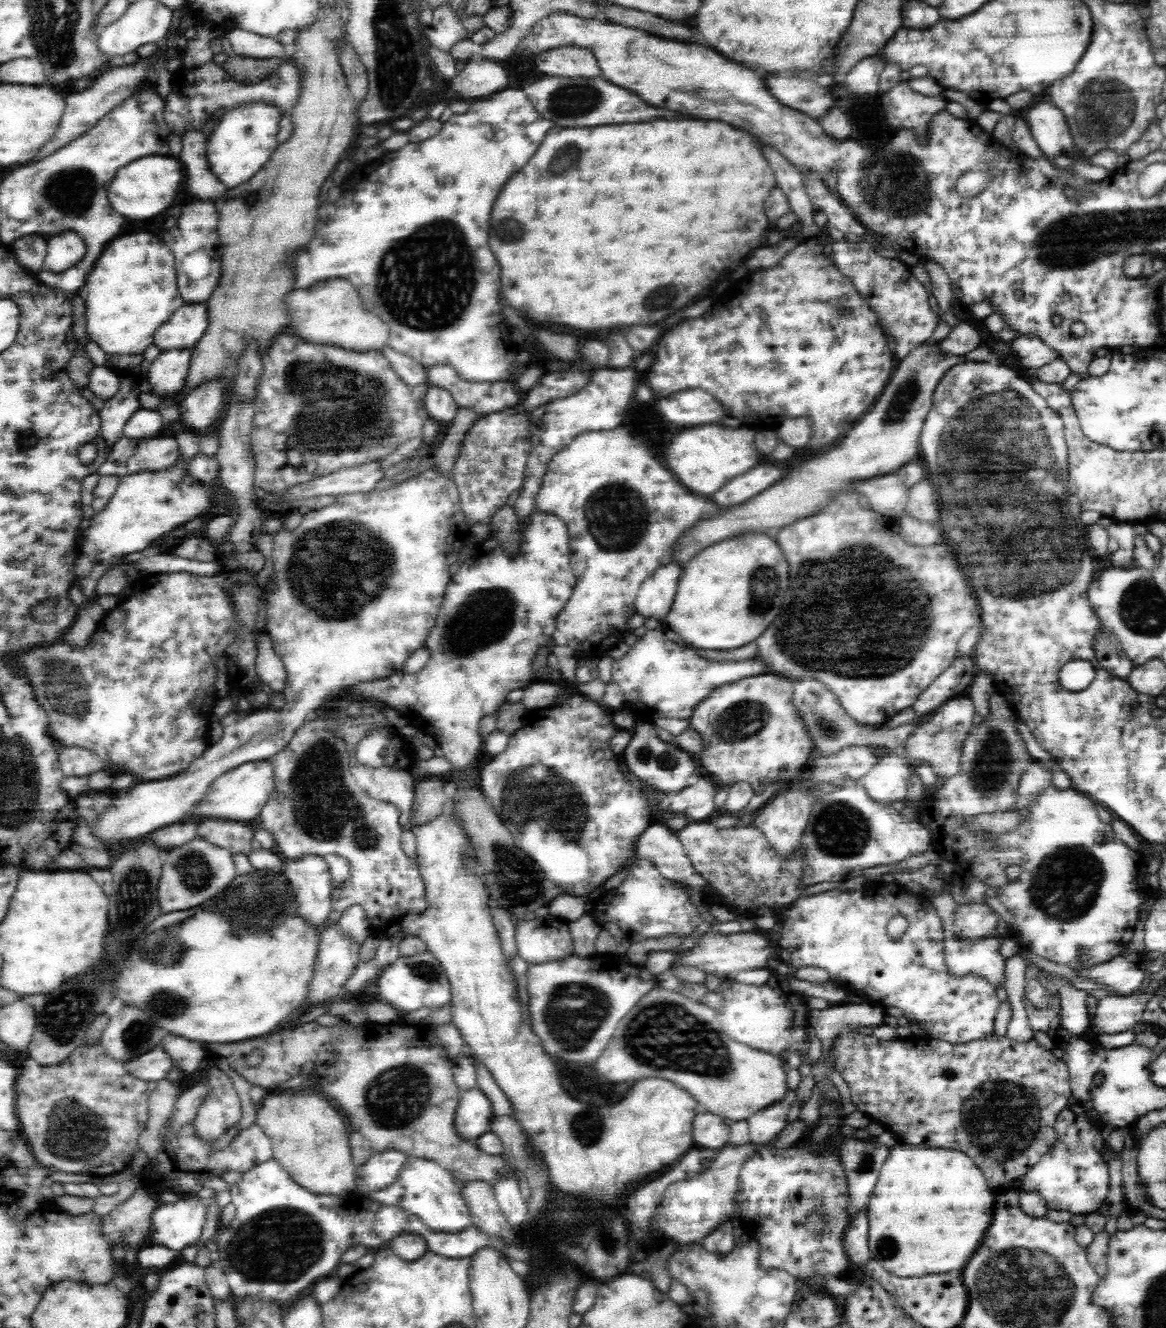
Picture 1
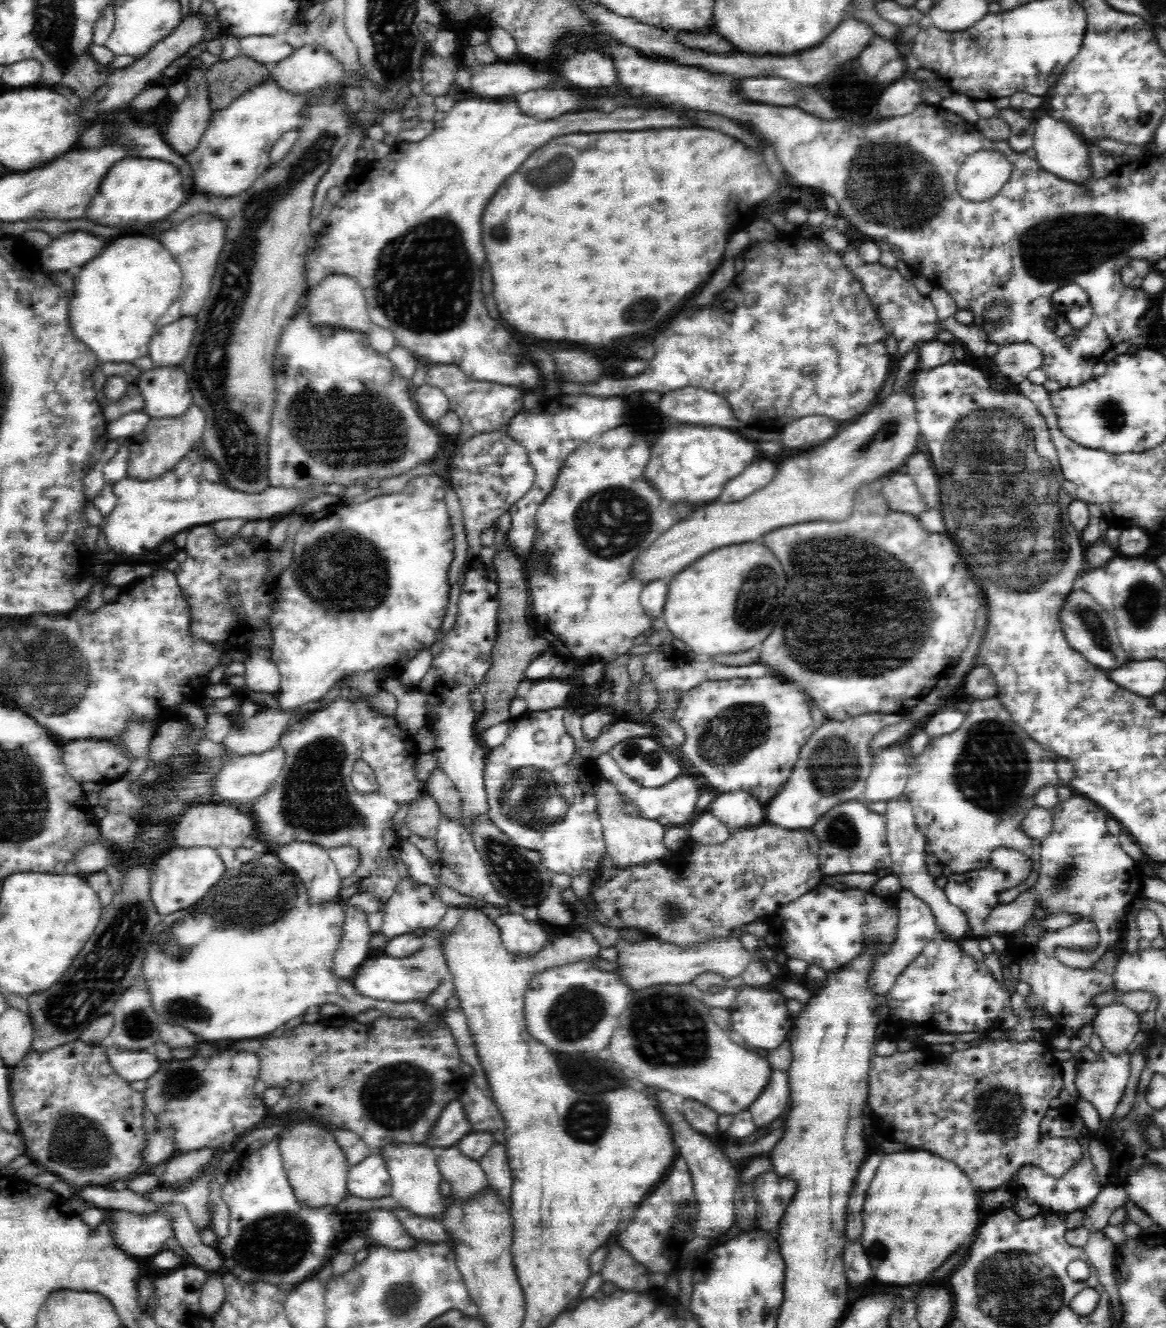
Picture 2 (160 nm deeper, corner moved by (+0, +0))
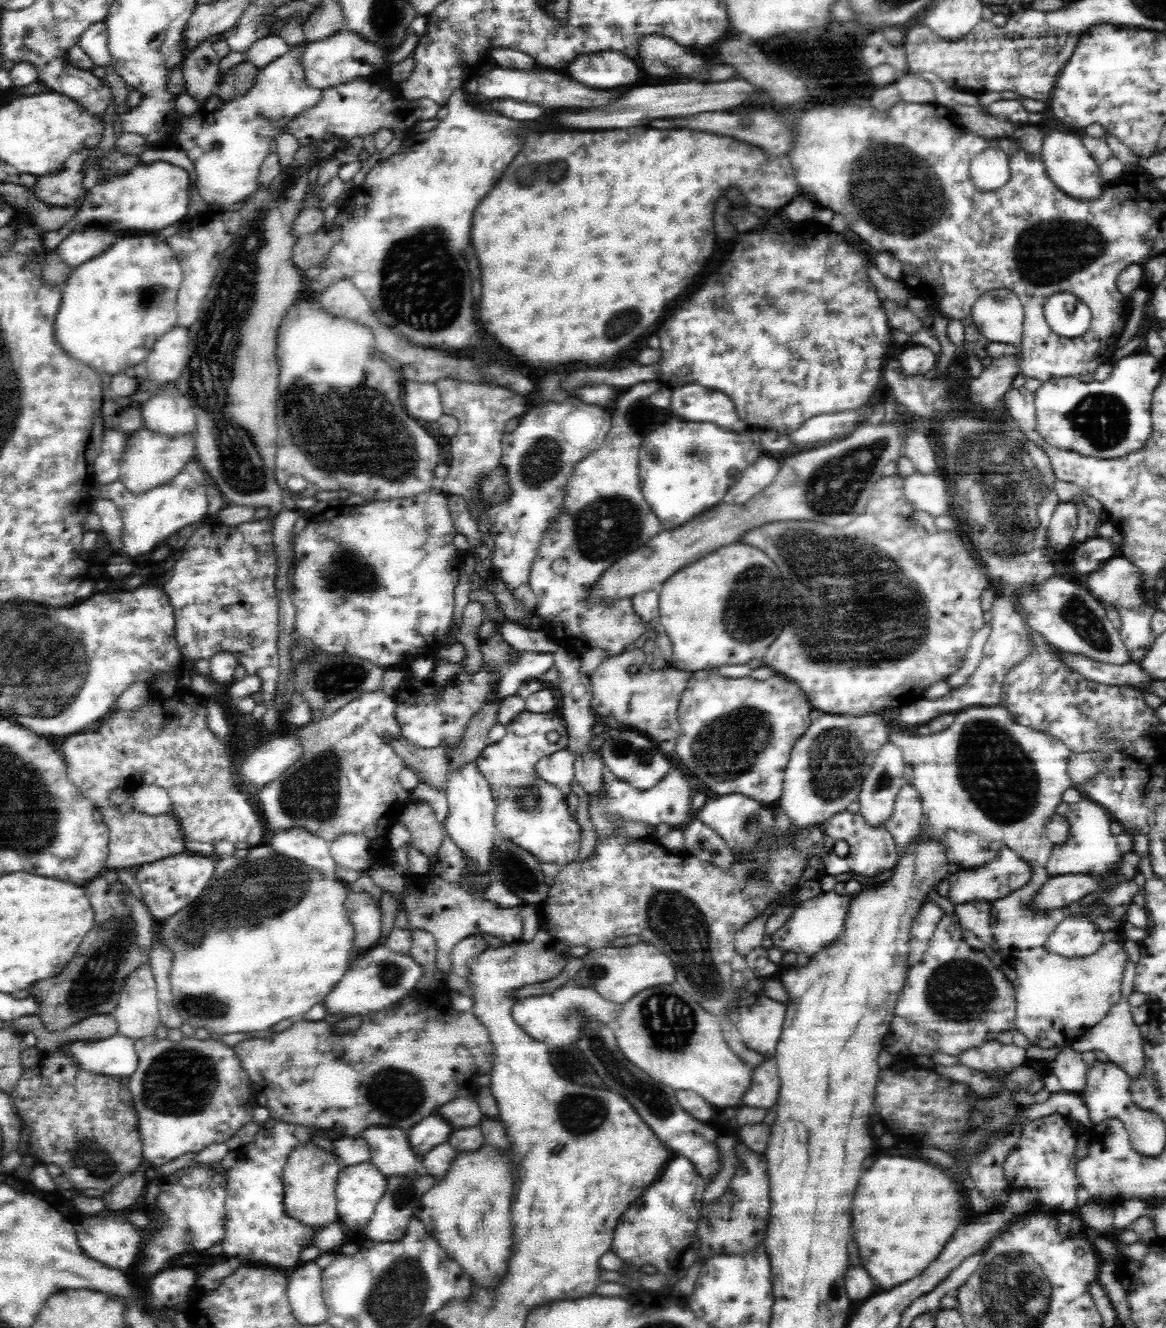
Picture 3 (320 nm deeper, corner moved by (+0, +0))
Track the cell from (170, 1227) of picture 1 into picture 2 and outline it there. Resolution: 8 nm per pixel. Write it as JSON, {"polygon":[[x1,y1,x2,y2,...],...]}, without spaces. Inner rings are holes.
{"polygon":[[104,1210,103,1217,113,1232,113,1243,130,1258,148,1260,164,1250,164,1242,176,1238,173,1219,164,1211,137,1215,126,1210]]}

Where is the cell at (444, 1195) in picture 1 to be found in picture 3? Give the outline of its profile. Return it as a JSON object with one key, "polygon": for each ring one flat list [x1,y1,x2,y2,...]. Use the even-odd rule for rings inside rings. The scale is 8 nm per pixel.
{"polygon":[[369,1126,360,1134,370,1147,370,1163,385,1177,406,1175,414,1177,422,1172,421,1162,408,1145,404,1129]]}

